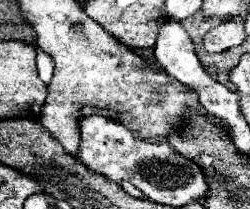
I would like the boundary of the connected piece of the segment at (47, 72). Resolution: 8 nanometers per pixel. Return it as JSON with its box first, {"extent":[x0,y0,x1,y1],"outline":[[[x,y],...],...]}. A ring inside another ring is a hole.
{"extent":[37,46,55,84],"outline":[[[37,46],[37,68],[39,68],[39,76],[45,84],[49,84],[51,76],[53,76],[53,70],[55,70],[55,64],[53,60],[49,58],[49,54],[45,54],[39,46]]]}

